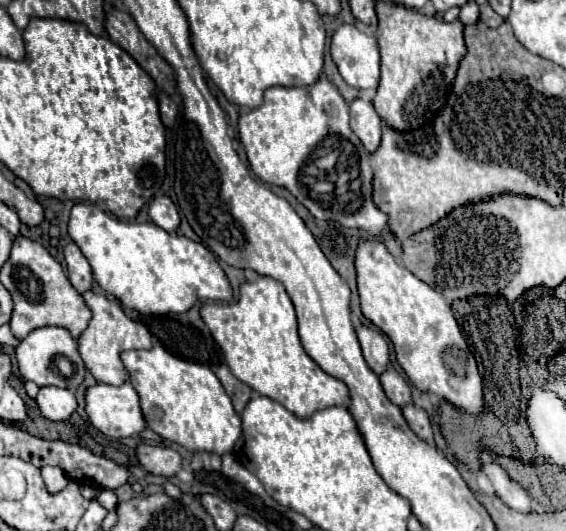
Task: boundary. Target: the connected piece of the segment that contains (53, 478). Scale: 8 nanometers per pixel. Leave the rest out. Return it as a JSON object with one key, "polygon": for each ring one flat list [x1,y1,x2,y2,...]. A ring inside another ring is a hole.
{"polygon":[[43,466,41,468,41,478,43,478,49,492,59,492,61,488,65,488,69,484,69,478,57,466]]}

